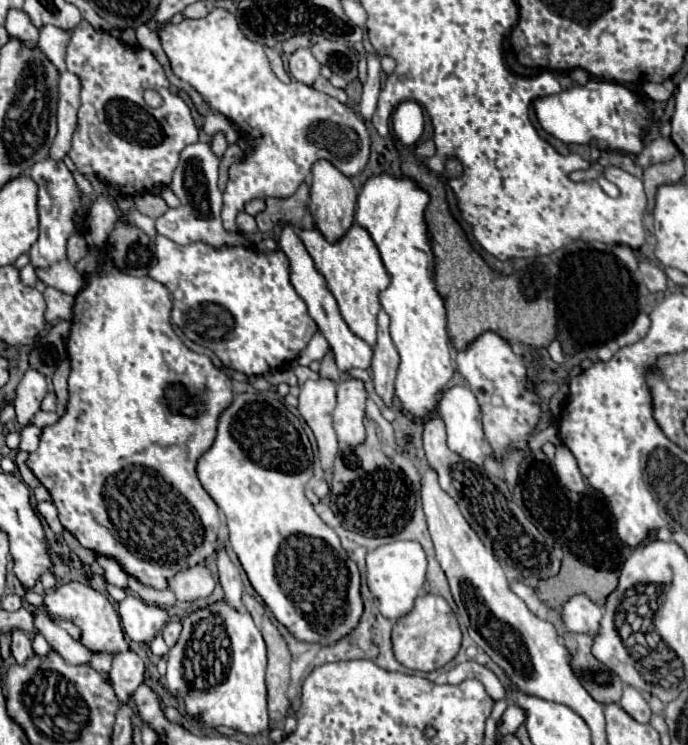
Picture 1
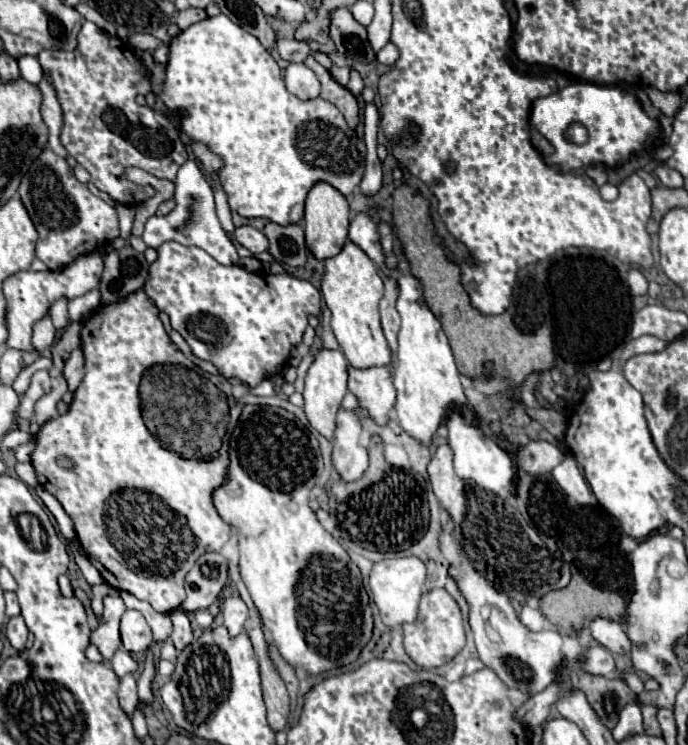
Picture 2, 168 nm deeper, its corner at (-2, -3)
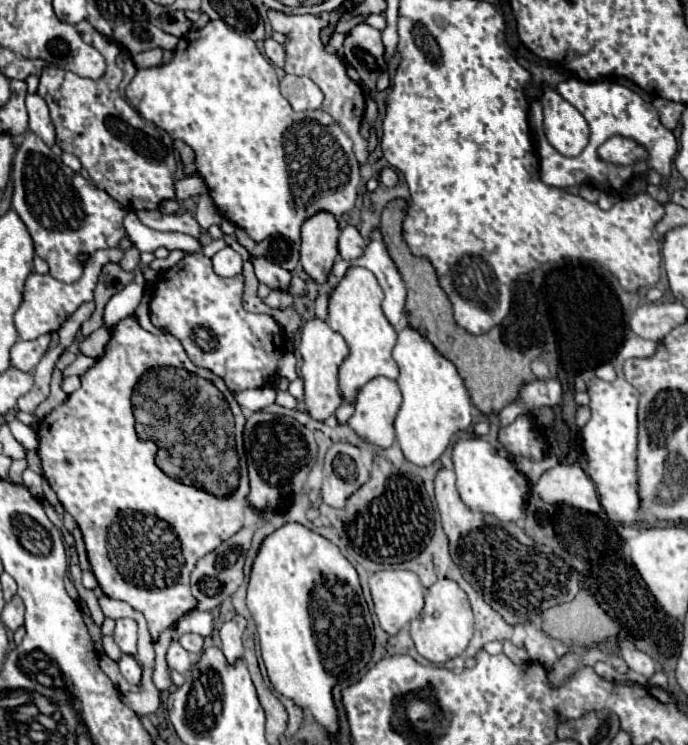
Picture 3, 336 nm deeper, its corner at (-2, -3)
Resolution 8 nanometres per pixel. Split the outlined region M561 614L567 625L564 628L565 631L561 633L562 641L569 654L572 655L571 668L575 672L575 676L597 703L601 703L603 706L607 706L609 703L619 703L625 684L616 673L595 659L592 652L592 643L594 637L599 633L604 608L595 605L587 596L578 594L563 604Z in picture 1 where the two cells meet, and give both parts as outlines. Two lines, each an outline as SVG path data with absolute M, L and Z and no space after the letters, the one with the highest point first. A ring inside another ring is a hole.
M578 594L563 604L561 614L567 625L565 631L595 637L600 630L604 608L595 605L587 596Z
M563 631L562 641L572 655L571 668L589 695L603 706L619 703L625 684L616 673L595 659L592 652L594 637Z

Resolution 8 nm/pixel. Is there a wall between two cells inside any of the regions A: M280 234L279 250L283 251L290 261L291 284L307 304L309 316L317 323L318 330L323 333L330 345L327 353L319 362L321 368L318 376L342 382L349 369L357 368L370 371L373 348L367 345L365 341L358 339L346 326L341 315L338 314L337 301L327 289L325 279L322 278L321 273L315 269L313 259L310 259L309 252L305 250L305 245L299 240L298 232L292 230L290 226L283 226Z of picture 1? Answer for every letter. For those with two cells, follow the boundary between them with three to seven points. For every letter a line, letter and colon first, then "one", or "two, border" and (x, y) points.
A: two, border (331, 348), (335, 364), (343, 376)

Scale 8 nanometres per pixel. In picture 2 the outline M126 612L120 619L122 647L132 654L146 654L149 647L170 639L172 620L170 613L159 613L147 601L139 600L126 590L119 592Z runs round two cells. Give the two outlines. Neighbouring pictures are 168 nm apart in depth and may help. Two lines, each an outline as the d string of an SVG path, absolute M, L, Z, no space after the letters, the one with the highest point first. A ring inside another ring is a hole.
M126 590L119 592L120 598L125 602L126 609L138 610L151 626L153 632L153 644L162 643L170 639L172 632L172 620L170 613L159 613L147 601L139 600L131 592Z
M126 609L120 619L120 637L122 647L135 655L146 654L153 644L151 626L138 610Z

